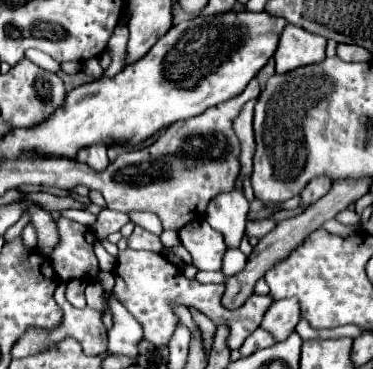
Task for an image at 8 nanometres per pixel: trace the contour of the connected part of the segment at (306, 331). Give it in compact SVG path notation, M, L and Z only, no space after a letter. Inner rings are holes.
M301 319L297 333L301 335L301 339L303 339L303 341L307 341L307 339L321 339L321 337L325 337L325 335L323 335L323 331L313 329L313 327L311 327L311 325L309 325L305 319Z

